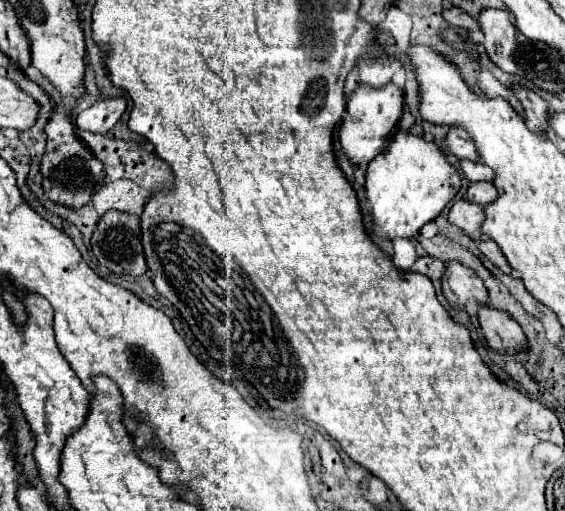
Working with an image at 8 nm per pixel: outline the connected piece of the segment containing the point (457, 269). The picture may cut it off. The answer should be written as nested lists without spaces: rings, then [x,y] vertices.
[[[459,262],[445,264],[443,294],[453,310],[465,310],[465,304],[473,300],[479,306],[489,306],[489,294],[475,272]]]

